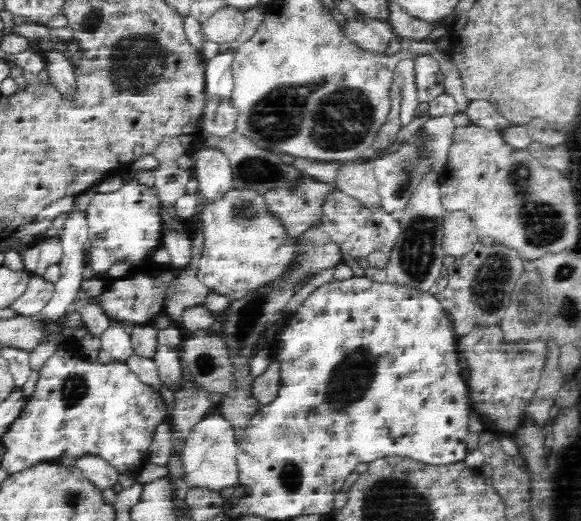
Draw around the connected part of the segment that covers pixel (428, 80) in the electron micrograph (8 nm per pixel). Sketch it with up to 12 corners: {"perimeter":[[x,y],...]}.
{"perimeter":[[431,55],[414,59],[419,103],[444,91],[444,75]]}

